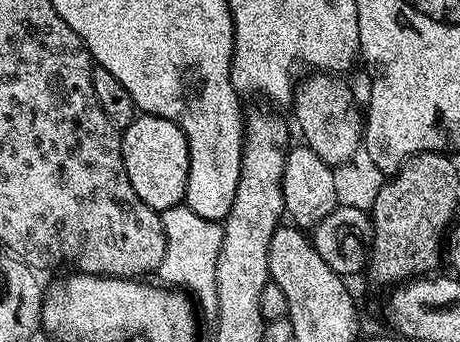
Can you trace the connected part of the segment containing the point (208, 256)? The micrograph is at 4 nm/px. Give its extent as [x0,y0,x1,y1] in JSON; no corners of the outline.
[157,204,223,316]

